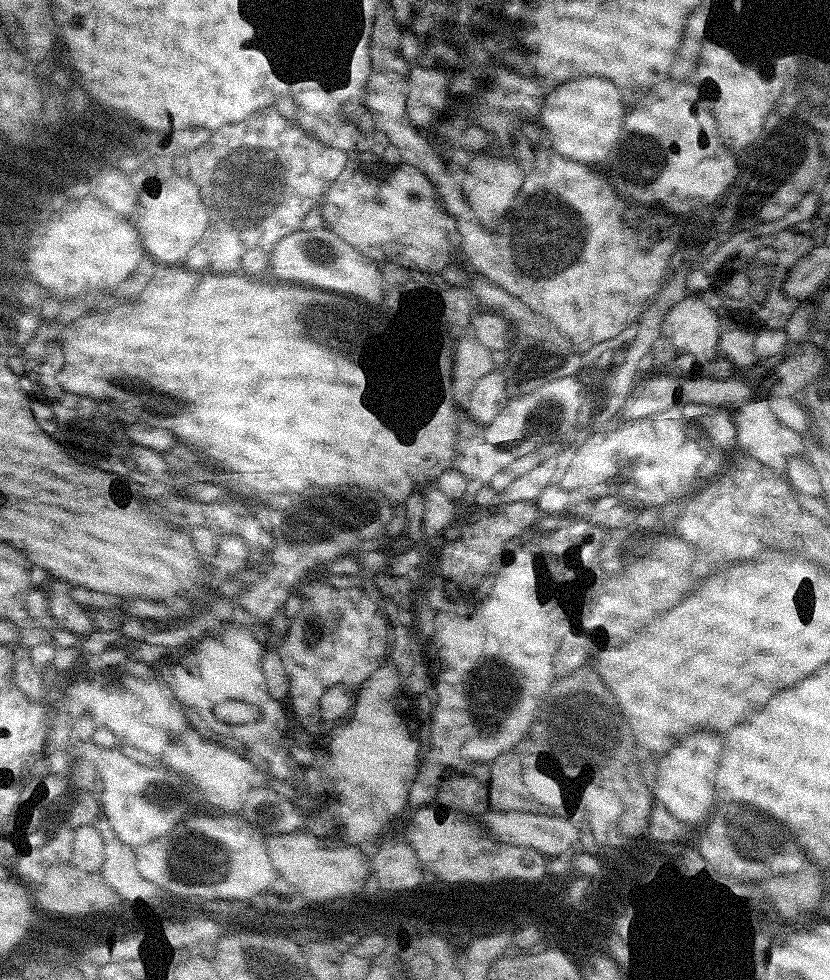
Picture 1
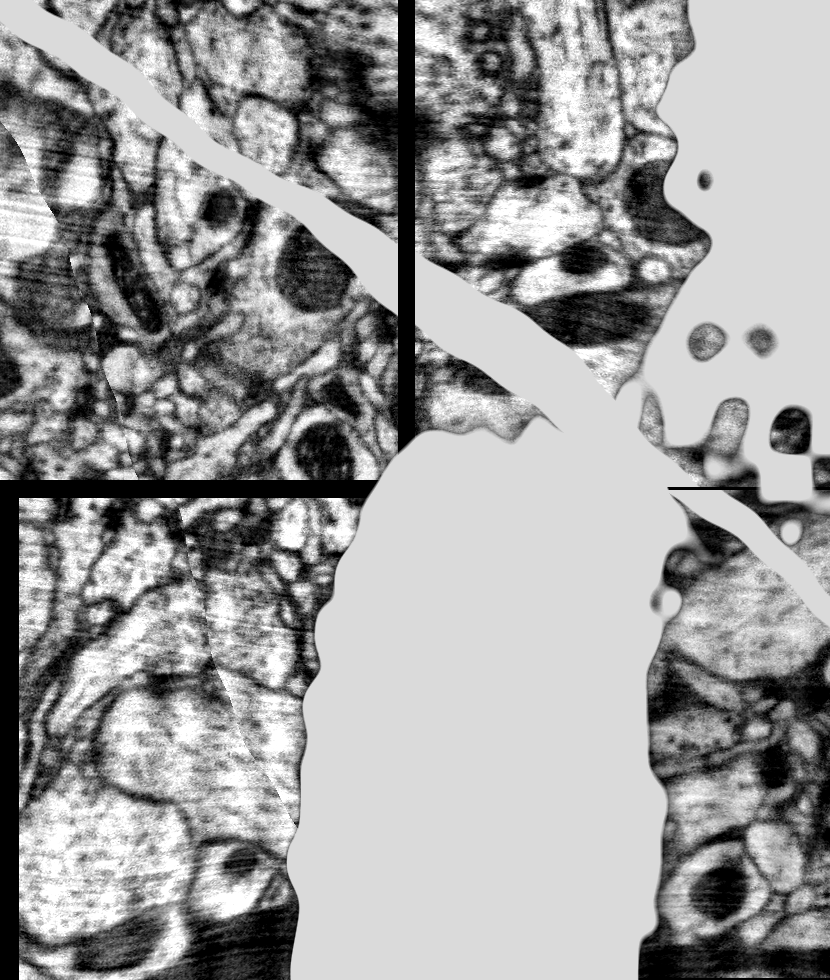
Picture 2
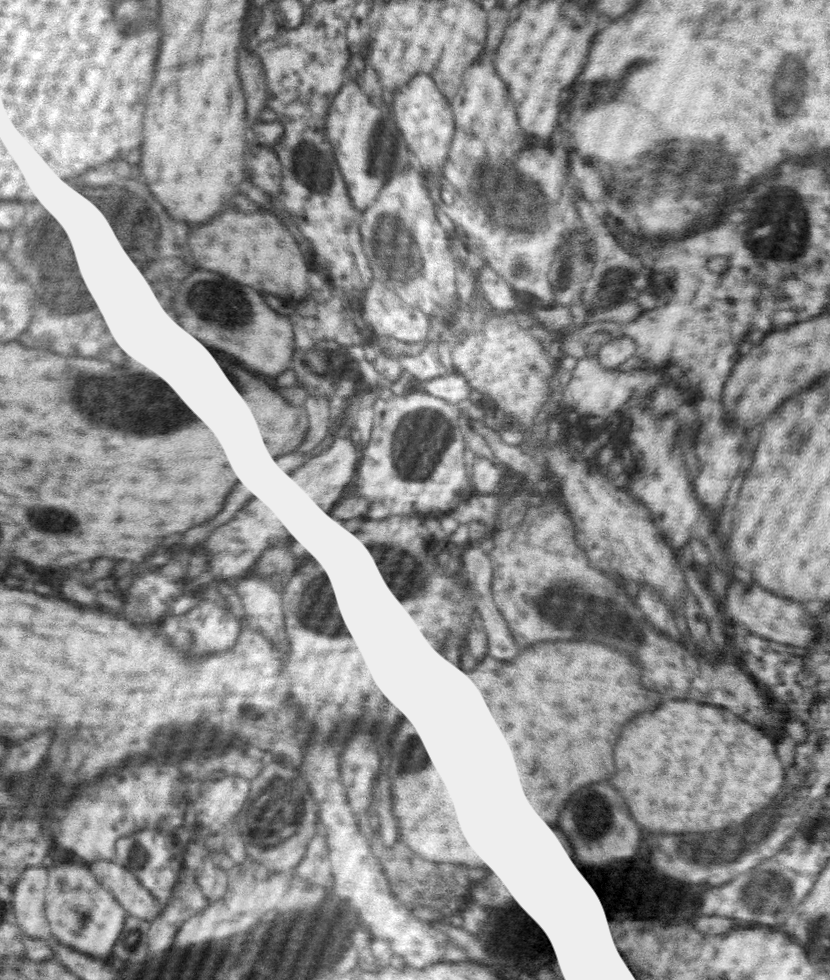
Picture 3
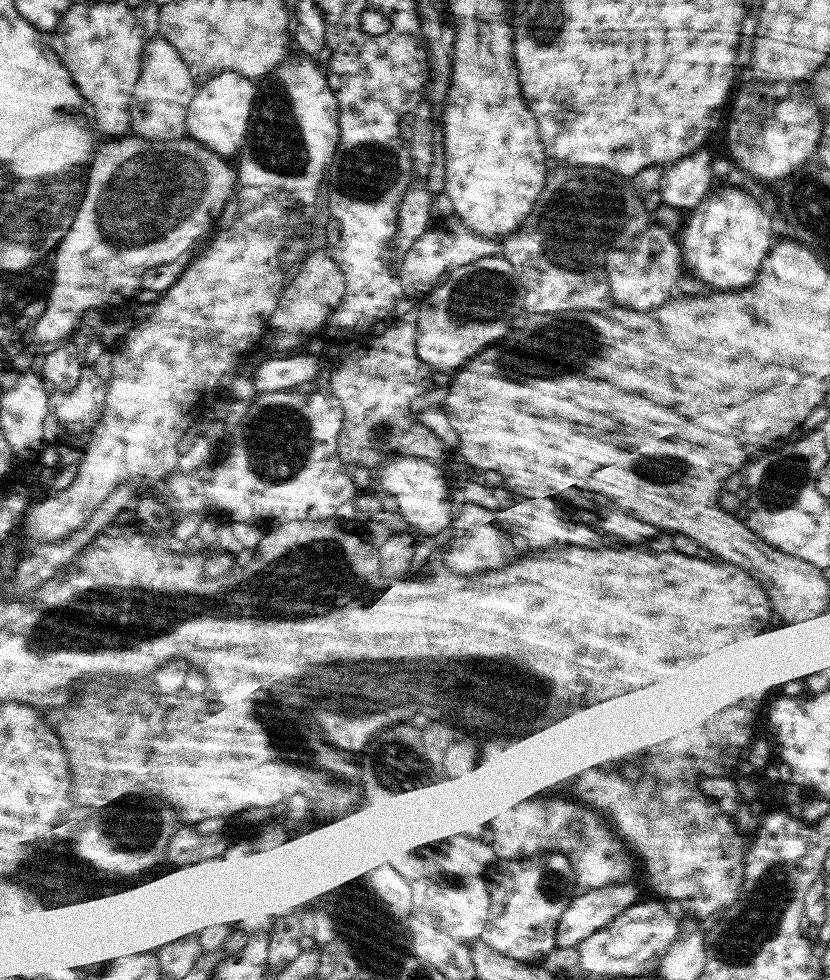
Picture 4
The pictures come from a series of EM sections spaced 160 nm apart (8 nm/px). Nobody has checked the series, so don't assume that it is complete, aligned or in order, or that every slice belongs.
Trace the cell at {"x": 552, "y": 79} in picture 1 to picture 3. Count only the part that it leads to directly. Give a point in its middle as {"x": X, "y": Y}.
{"x": 442, "y": 39}

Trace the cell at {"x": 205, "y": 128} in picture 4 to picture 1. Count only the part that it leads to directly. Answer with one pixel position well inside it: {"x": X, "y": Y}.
{"x": 583, "y": 114}

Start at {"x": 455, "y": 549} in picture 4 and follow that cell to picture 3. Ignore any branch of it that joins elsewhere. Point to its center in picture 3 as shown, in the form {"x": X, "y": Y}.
{"x": 207, "y": 628}

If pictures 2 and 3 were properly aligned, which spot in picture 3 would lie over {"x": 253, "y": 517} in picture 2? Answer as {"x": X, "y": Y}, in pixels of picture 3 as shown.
{"x": 520, "y": 470}

